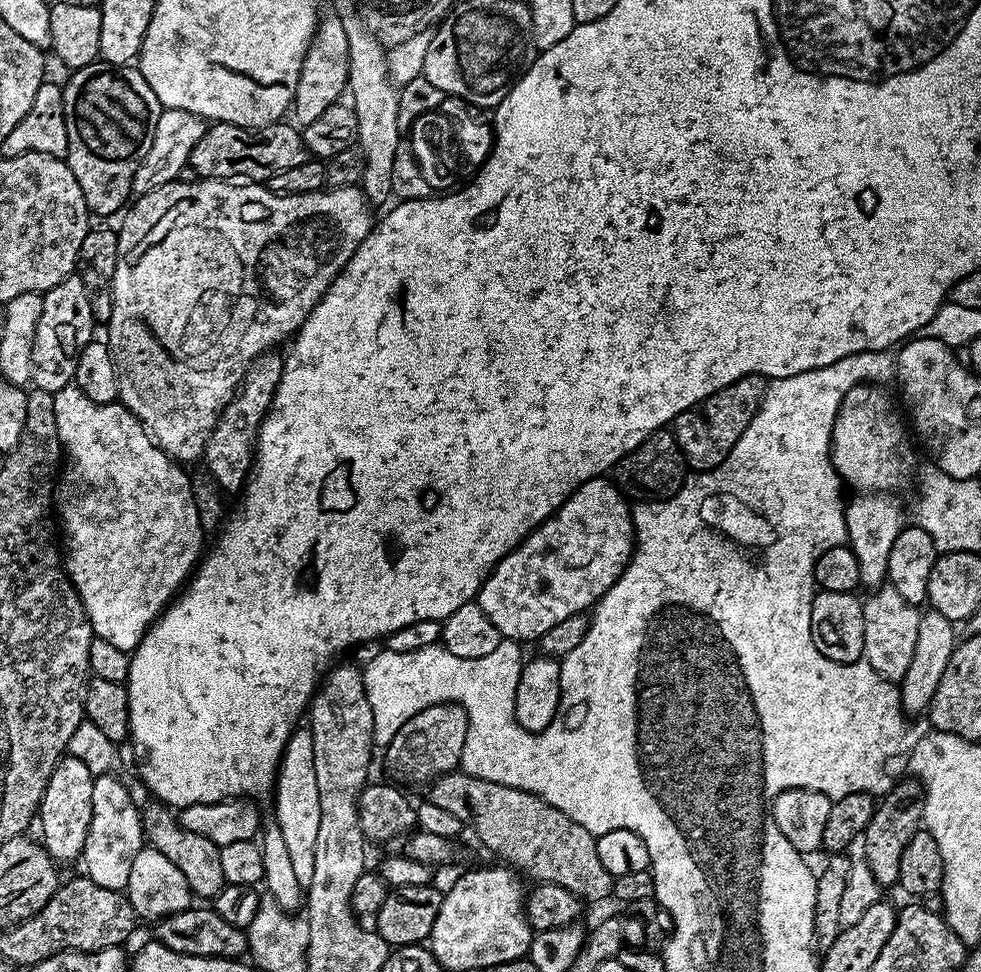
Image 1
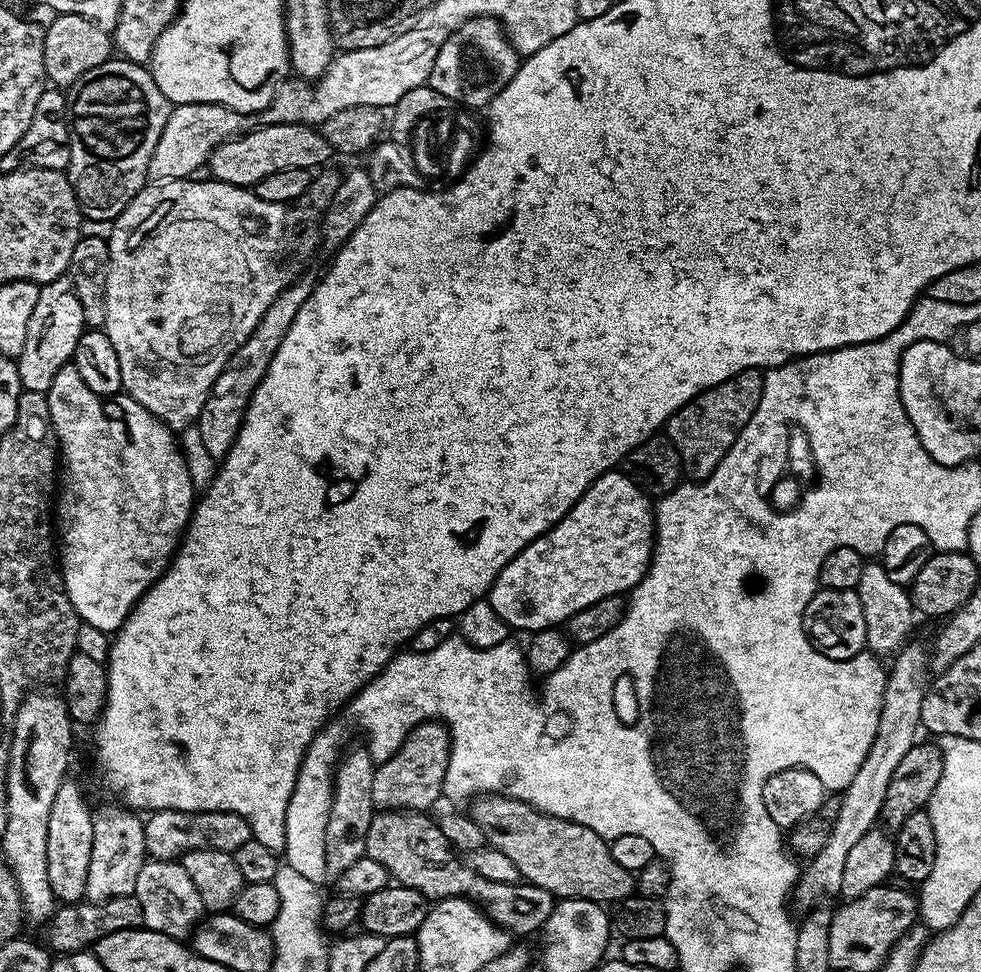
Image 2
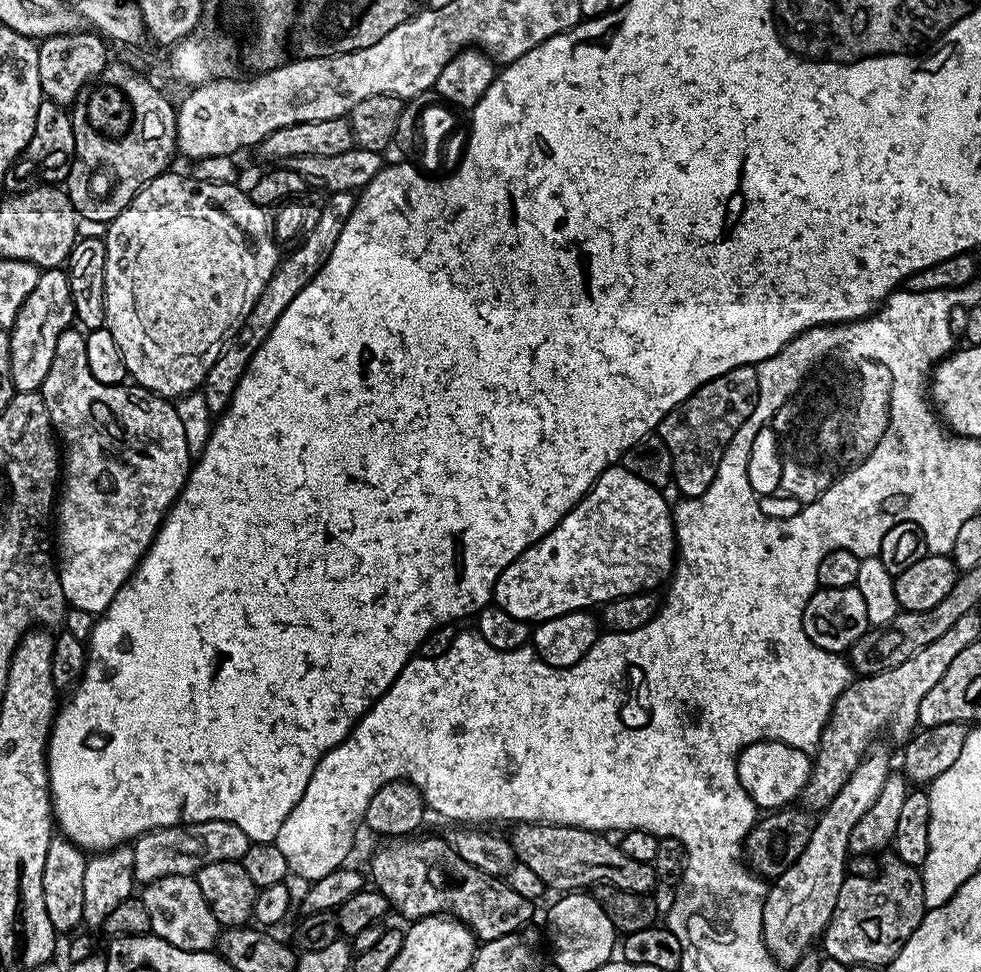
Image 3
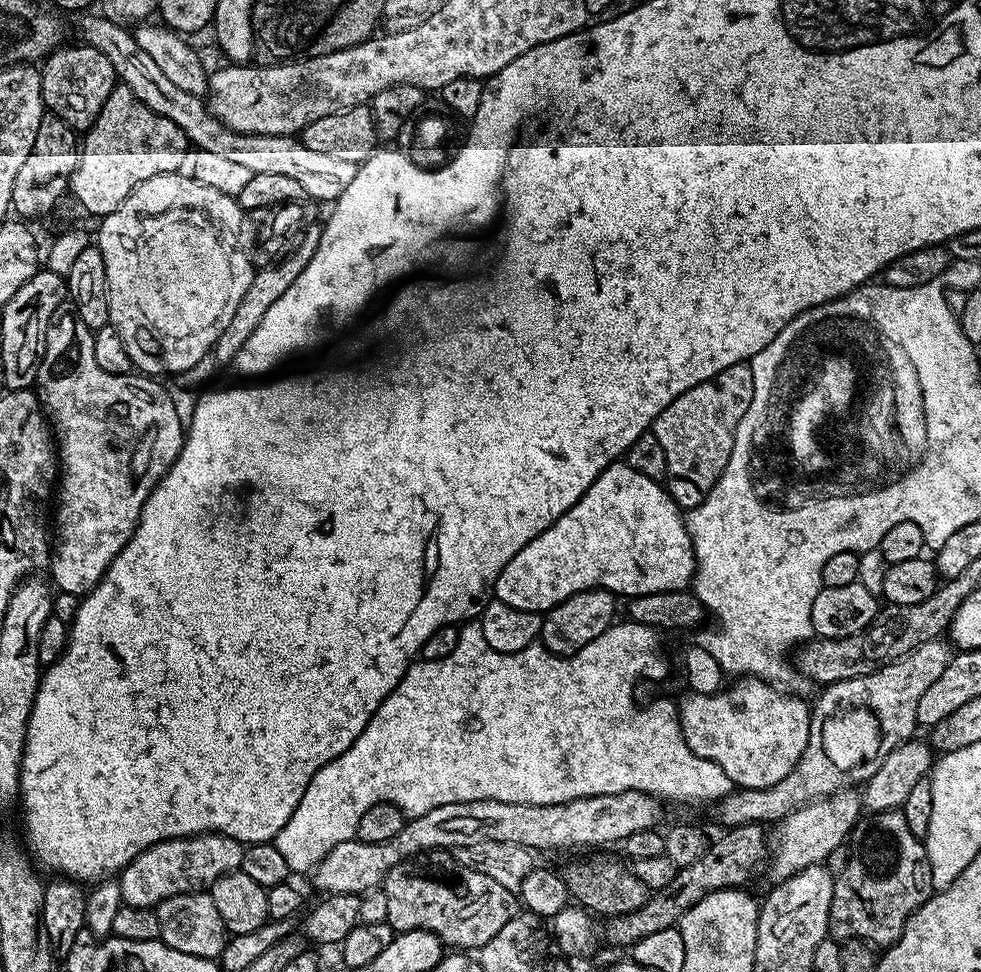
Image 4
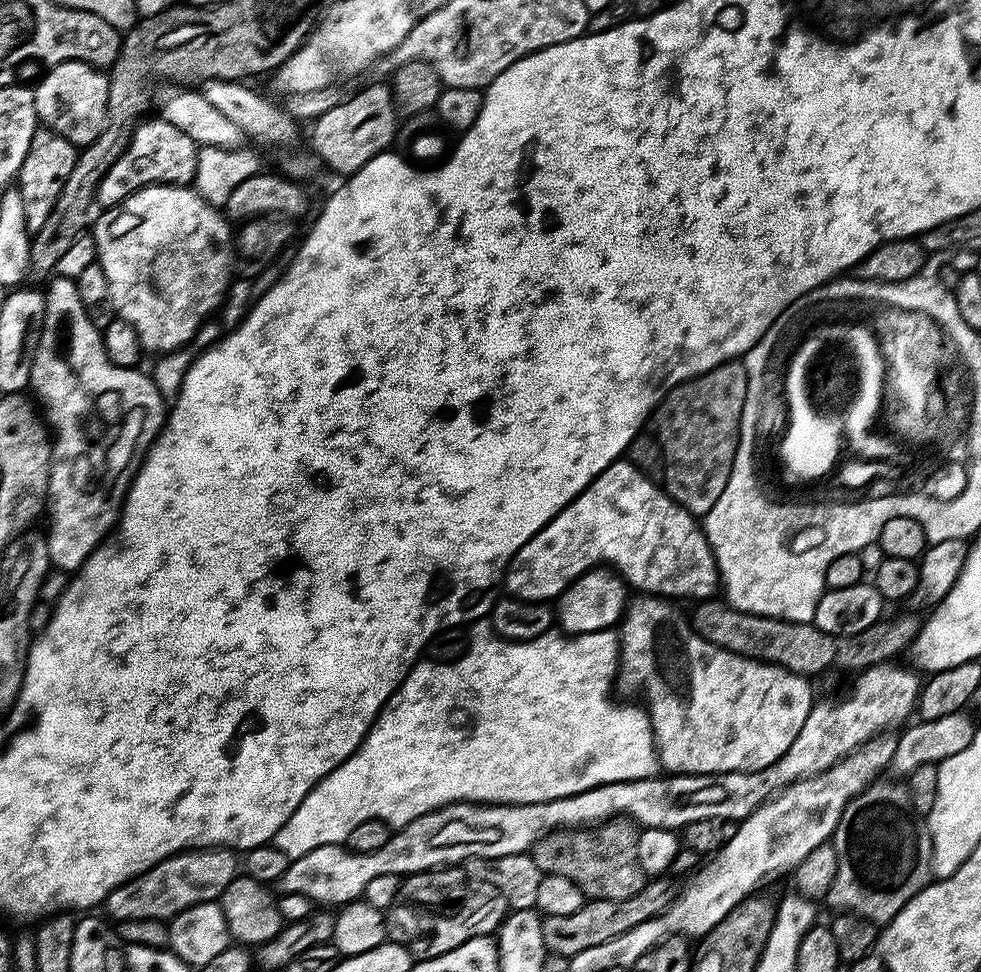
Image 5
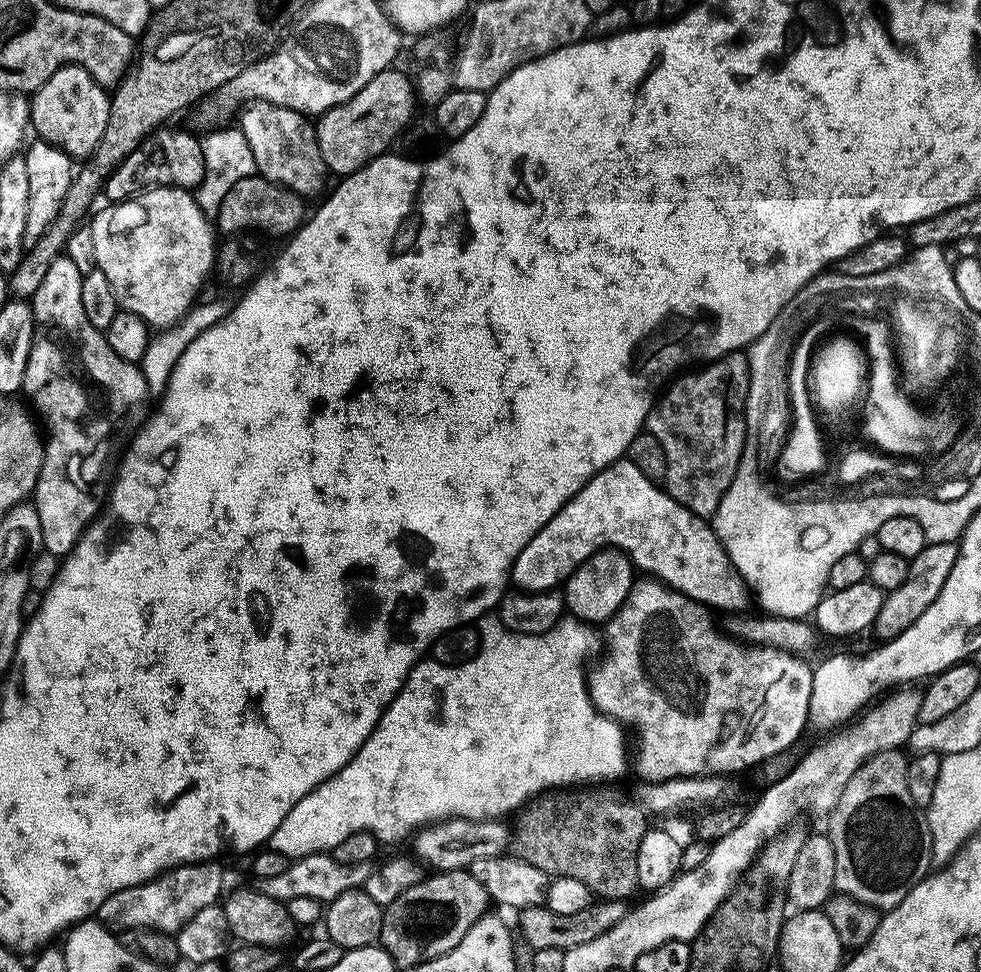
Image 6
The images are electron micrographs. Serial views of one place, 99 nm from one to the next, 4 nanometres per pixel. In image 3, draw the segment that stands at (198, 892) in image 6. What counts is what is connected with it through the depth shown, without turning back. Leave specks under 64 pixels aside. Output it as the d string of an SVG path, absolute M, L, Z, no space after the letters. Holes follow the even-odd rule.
M202 822L175 824L169 828L155 828L144 836L137 836L131 845L134 854L134 874L137 881L147 882L167 876L191 876L210 862L241 860L246 854L249 839L234 822Z

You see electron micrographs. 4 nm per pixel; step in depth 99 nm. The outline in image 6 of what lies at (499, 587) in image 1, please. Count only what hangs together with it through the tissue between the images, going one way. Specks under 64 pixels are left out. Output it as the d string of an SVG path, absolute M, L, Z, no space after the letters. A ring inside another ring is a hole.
M614 463L604 468L597 476L589 480L588 485L572 497L564 507L534 534L532 541L524 547L522 554L512 567L511 583L517 589L527 592L544 592L563 585L568 577L580 567L580 563L588 559L605 542L611 542L622 549L630 557L631 563L641 568L641 573L653 574L668 587L697 600L699 604L707 604L713 610L721 608L724 612L743 613L748 604L750 589L742 577L736 573L736 568L730 562L726 550L716 537L713 525L707 519L693 516L659 483L646 478L646 474L636 472L627 476L620 472L621 465Z

